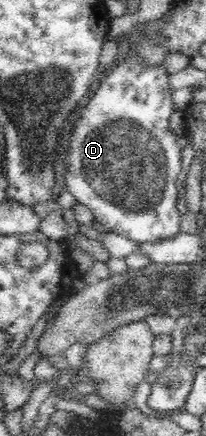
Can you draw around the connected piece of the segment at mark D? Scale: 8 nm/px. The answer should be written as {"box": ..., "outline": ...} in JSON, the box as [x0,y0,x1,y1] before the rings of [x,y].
{"box":[62,49,183,243],"outline":[[[130,49],[128,56],[104,80],[95,84],[94,96],[81,108],[80,118],[70,131],[69,148],[62,154],[66,190],[92,212],[96,222],[104,225],[108,233],[136,243],[168,240],[181,233],[176,182],[182,170],[183,146],[182,139],[170,129],[170,116],[175,110],[172,92],[166,68],[149,66],[136,49]]]}

